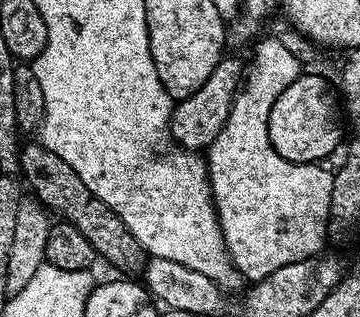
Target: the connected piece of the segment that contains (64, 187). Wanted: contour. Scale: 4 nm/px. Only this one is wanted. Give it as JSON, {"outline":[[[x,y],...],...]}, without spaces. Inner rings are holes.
{"outline":[[[41,142],[24,143],[19,150],[19,161],[23,171],[23,183],[30,191],[31,188],[35,191],[32,192],[34,199],[56,217],[62,218],[68,224],[75,224],[77,230],[81,230],[81,234],[89,238],[89,246],[93,246],[96,257],[103,259],[104,256],[113,267],[120,268],[123,271],[120,273],[123,274],[135,274],[144,267],[145,253],[142,245],[135,240],[121,218],[105,202],[99,201],[89,192],[68,162],[53,154],[53,150],[49,150]]]}

